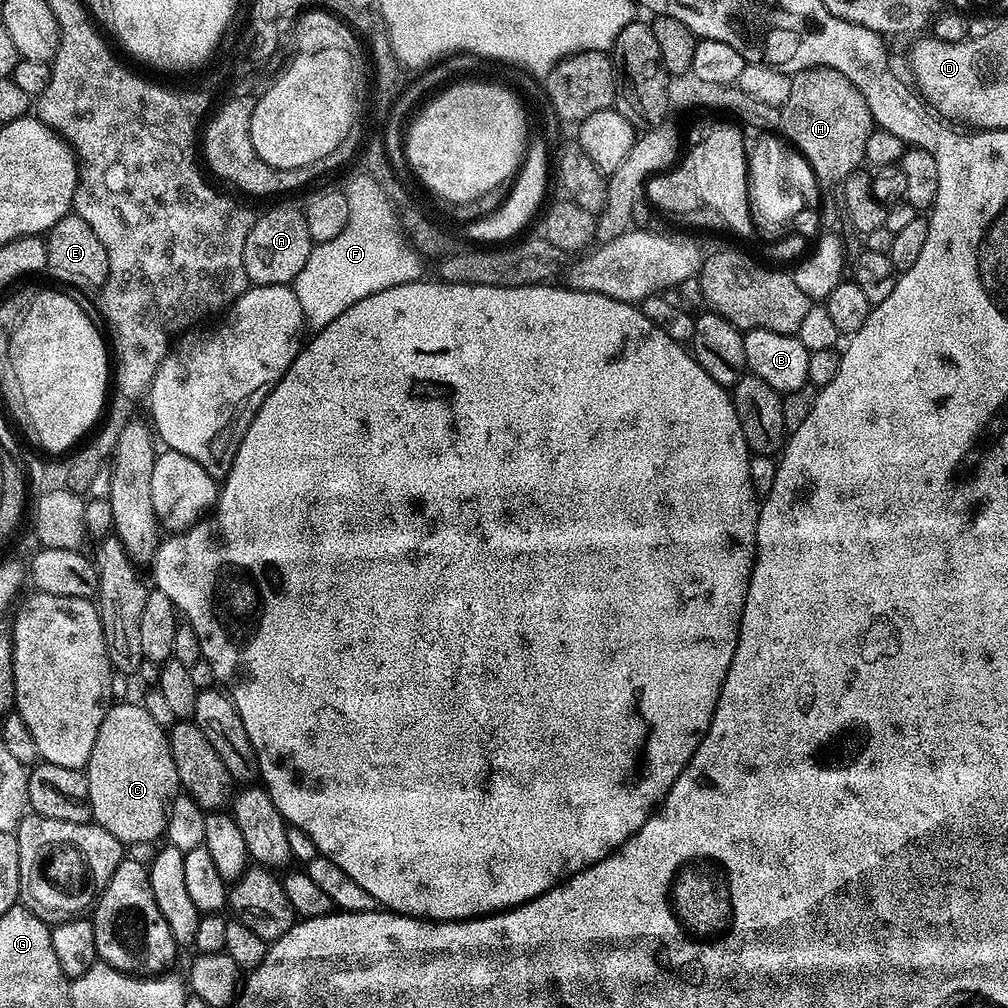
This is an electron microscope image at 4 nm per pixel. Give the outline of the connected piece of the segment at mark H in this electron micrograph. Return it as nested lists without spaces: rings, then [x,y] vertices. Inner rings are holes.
[[[807,68],[792,76],[790,98],[786,98],[780,128],[788,135],[787,143],[797,148],[799,155],[810,165],[815,179],[849,176],[865,163],[864,147],[866,138],[874,131],[870,106],[866,106],[866,98],[849,82],[843,74],[833,68]]]

